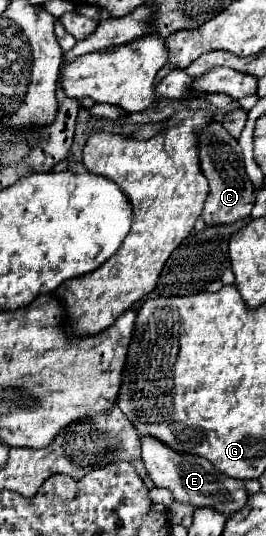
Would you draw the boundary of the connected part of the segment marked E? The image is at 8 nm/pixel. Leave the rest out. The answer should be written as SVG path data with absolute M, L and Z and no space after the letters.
M141 435L141 459L145 463L145 469L151 477L151 481L157 487L171 489L175 501L179 501L179 503L221 509L221 513L225 513L229 517L229 513L233 513L233 509L241 509L241 505L245 505L245 497L249 497L243 487L243 481L219 473L203 457L189 455L189 453L177 453L175 449L171 449L169 445L165 445L163 441L159 441L151 435Z

